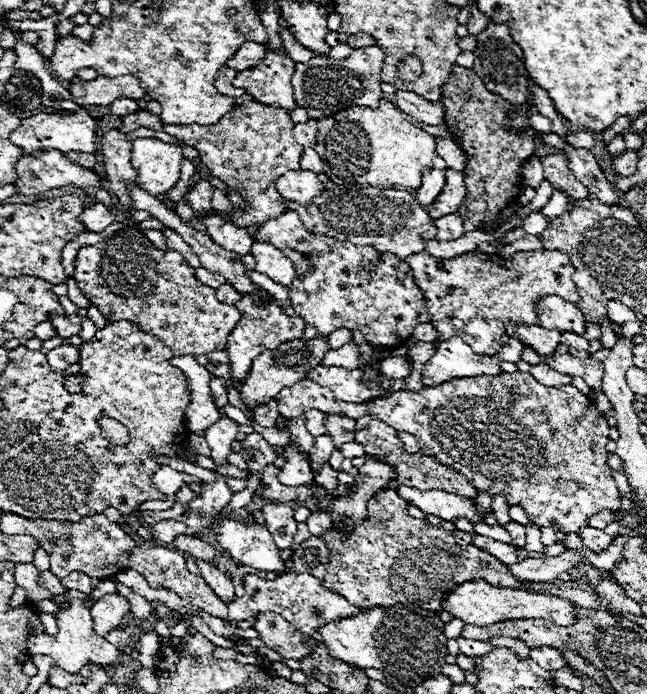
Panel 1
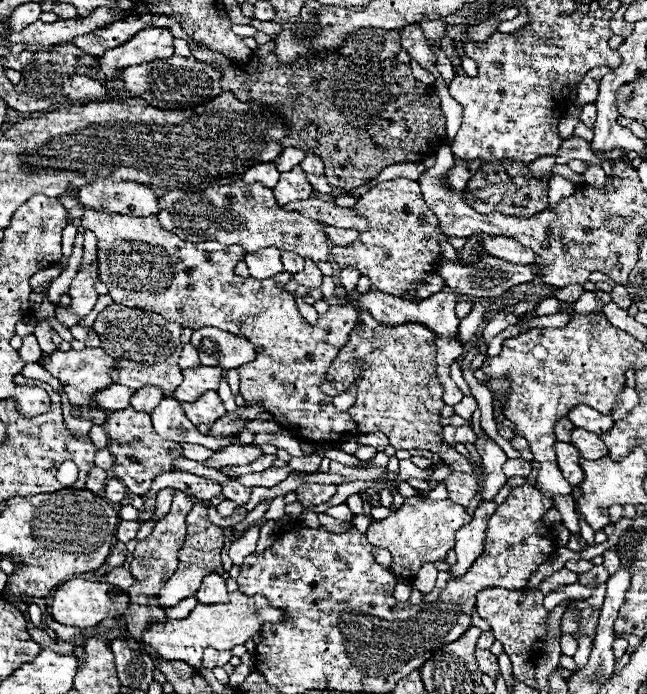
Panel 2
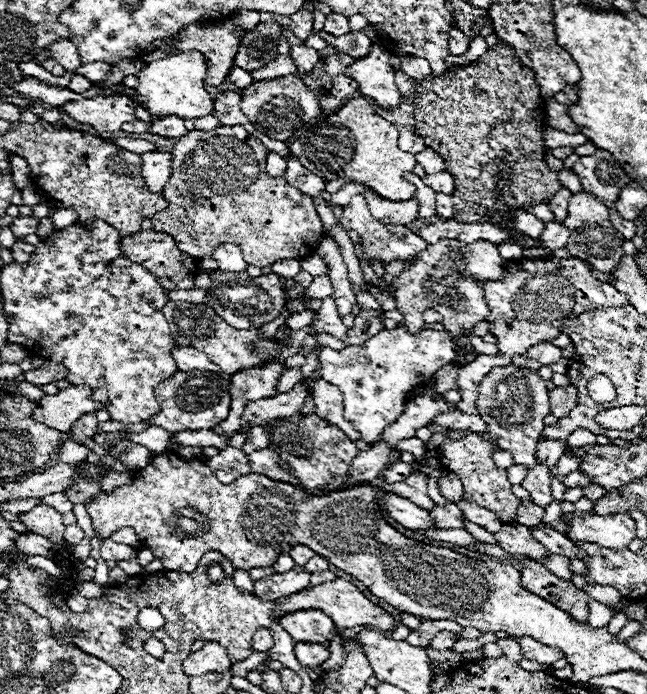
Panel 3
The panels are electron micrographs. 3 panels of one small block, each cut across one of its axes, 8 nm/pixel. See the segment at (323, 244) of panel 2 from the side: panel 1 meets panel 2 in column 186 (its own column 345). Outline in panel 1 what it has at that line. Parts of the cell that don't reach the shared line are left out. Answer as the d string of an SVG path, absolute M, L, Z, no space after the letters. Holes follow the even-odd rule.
M352 188L352 190L324 190L324 194L316 196L310 206L302 206L298 202L284 200L288 210L296 210L302 218L302 224L322 236L348 240L354 244L376 246L380 252L392 252L400 260L410 254L420 254L426 248L428 240L436 236L436 224L428 216L428 212L418 204L418 200L406 190L392 188Z

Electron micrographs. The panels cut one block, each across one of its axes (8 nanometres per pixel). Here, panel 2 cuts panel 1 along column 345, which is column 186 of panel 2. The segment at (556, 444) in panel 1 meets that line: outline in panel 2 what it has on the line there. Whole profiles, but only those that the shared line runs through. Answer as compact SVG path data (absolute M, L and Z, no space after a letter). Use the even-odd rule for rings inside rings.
M208 390L206 394L202 394L196 402L182 402L182 408L184 408L186 416L190 418L190 422L194 422L196 426L198 424L212 426L218 418L222 418L226 414L224 404L214 390Z

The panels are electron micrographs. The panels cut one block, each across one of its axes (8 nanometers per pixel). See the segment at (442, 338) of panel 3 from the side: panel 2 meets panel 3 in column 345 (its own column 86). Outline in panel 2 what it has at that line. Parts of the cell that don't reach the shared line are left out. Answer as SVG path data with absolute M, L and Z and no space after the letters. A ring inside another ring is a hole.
M86 348L82 352L76 352L76 350L68 350L68 352L54 350L52 354L46 354L42 358L42 366L54 378L60 380L60 384L64 386L66 396L70 398L70 402L74 406L82 408L82 416L94 420L94 424L98 424L98 426L102 426L106 422L106 412L98 410L96 406L90 406L90 394L94 394L94 390L102 390L102 388L106 388L106 386L112 384L112 380L110 380L112 364L114 364L112 358L102 348Z

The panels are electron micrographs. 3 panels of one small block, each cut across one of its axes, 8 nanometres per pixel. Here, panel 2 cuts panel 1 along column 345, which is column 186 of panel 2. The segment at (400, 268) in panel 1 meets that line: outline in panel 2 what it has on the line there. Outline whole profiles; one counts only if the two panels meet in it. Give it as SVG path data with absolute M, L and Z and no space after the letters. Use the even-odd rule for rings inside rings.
M84 208L82 226L84 226L86 230L92 230L92 232L98 236L98 246L100 246L100 248L104 246L106 262L104 262L104 268L100 268L100 280L110 288L110 296L114 298L114 302L124 304L124 306L128 306L128 308L140 308L140 310L146 310L146 312L160 314L160 316L164 316L168 322L176 322L176 324L180 324L182 328L192 328L192 330L206 328L206 326L222 328L222 330L226 330L226 332L232 332L232 334L236 334L236 336L242 336L242 338L250 340L250 342L258 348L258 350L256 350L256 358L254 358L252 362L242 364L242 366L238 368L238 374L240 374L240 394L242 394L242 398L246 400L246 404L260 402L262 408L268 410L268 412L276 418L276 422L282 426L282 430L290 432L296 440L308 442L308 444L318 444L318 446L330 448L330 446L338 444L340 440L350 438L352 432L358 430L358 424L356 424L346 412L340 412L340 410L332 404L332 398L326 396L326 394L320 390L320 386L322 386L322 382L324 382L324 376L326 376L326 370L330 368L332 360L338 356L340 348L346 346L346 342L350 340L350 334L358 328L358 310L354 310L352 306L338 306L338 304L332 304L332 306L328 308L328 312L326 312L326 314L320 314L318 322L316 322L314 326L310 326L310 324L302 322L302 318L300 318L300 314L298 314L298 308L296 308L296 302L294 302L294 296L288 294L288 292L284 290L284 286L276 284L272 278L268 278L268 280L256 280L256 278L250 278L250 276L244 278L244 276L236 276L236 274L234 274L234 266L236 266L236 264L244 258L244 254L246 254L240 246L222 246L222 244L218 244L218 242L214 242L214 240L196 242L196 244L194 244L194 242L180 240L174 232L164 230L164 228L160 226L160 222L158 222L156 216L142 216L142 218L124 216L124 214L112 214L112 216L110 216L110 214L102 214L102 212Z

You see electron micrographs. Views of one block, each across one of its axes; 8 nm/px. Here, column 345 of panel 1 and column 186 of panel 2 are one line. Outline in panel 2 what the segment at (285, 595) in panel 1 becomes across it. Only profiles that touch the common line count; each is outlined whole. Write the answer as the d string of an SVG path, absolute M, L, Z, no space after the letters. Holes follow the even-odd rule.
M190 596L190 598L184 598L180 604L176 604L176 606L172 606L172 608L166 608L164 612L166 612L166 616L168 616L168 618L178 620L178 618L186 618L186 616L194 610L194 606L196 606L196 604L198 604L196 596Z

